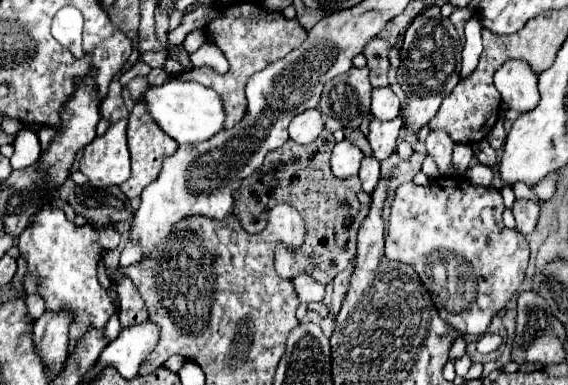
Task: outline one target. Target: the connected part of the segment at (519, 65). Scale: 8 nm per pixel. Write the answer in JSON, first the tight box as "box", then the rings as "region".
{"box":[495,60,539,112],"region":[[[507,60],[495,72],[495,86],[511,110],[529,112],[539,102],[537,74],[527,60]]]}

